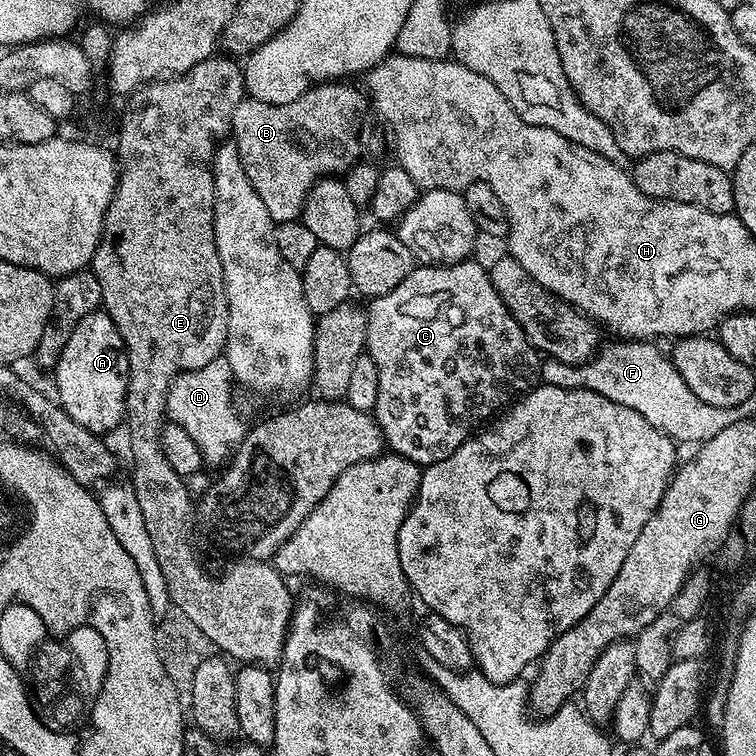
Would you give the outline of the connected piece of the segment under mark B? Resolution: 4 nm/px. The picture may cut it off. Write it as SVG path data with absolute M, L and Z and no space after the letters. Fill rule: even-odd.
M325 82L317 84L314 88L309 88L294 102L286 102L285 104L271 104L270 102L258 102L251 98L241 100L239 106L234 110L234 118L232 119L231 139L238 146L238 154L242 158L242 166L246 166L246 178L250 178L250 186L254 186L254 190L258 190L258 198L262 198L266 210L270 214L270 218L275 220L277 224L286 222L287 220L297 219L304 210L304 197L308 195L313 184L318 178L332 178L337 174L343 174L349 168L361 163L371 152L376 152L380 148L380 144L376 141L376 136L372 133L370 125L364 121L364 111L369 111L370 101L363 91L360 92L356 88L351 88L348 82Z

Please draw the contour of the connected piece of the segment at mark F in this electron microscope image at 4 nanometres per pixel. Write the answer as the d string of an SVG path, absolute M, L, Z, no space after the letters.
M627 338L616 343L620 344L605 343L584 364L545 359L540 366L540 379L550 386L585 388L610 398L610 402L618 402L618 406L630 406L630 410L638 410L638 414L642 414L650 426L662 430L681 445L699 445L728 425L729 413L702 402L702 398L698 398L698 394L686 386L671 359L652 345L655 343Z

